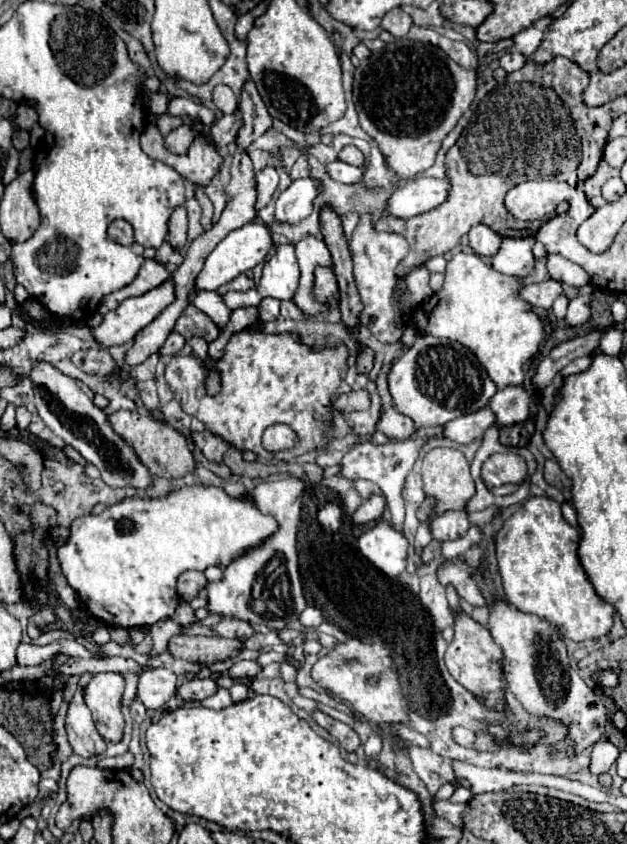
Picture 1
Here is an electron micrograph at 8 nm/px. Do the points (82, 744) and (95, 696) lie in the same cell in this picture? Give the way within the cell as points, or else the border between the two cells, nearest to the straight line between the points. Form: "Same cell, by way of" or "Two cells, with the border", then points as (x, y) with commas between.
Two cells, with the border (86, 682), (84, 699), (88, 709), (91, 711), (96, 729), (105, 740)

